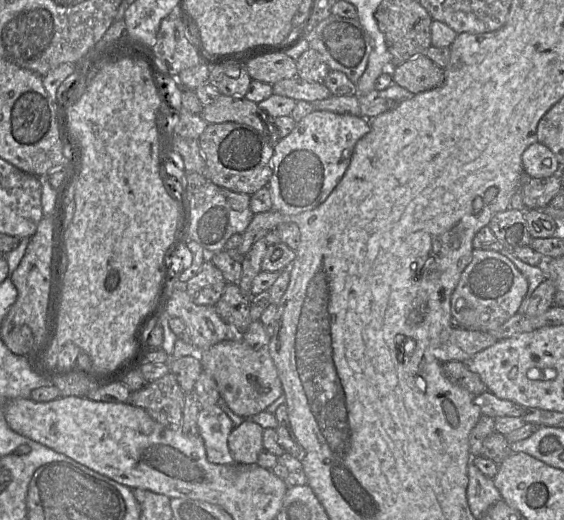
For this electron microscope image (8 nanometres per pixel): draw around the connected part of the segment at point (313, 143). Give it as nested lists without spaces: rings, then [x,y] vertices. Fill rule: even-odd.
[[[313,110],[296,122],[293,130],[274,145],[271,158],[273,173],[268,187],[271,192],[272,209],[288,215],[312,210],[326,200],[345,174],[356,142],[370,131],[370,119],[331,111]]]

